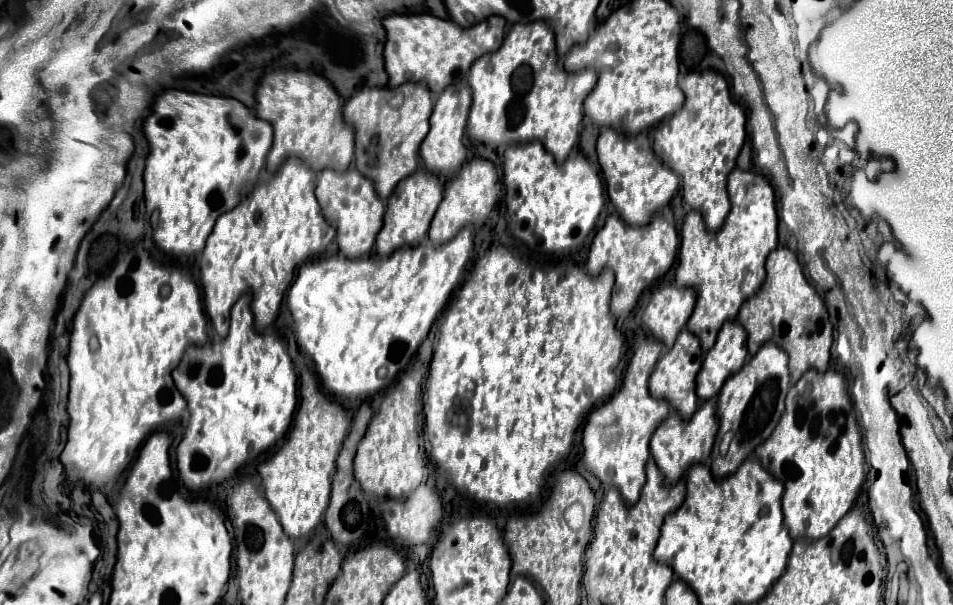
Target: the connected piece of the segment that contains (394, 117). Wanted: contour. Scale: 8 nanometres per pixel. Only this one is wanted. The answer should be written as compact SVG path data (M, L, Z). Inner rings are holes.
M424 84L398 88L362 88L344 106L344 120L356 132L356 168L374 182L376 194L386 200L396 184L418 170L418 146L430 130L432 92Z

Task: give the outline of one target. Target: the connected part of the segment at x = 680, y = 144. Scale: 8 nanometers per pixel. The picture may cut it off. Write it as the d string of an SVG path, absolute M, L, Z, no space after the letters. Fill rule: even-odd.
M714 70L700 74L690 72L680 78L678 86L686 94L684 108L658 124L654 130L654 152L682 178L684 202L704 216L710 232L718 232L730 212L726 178L734 170L736 158L746 140L746 114L730 96L726 78Z

